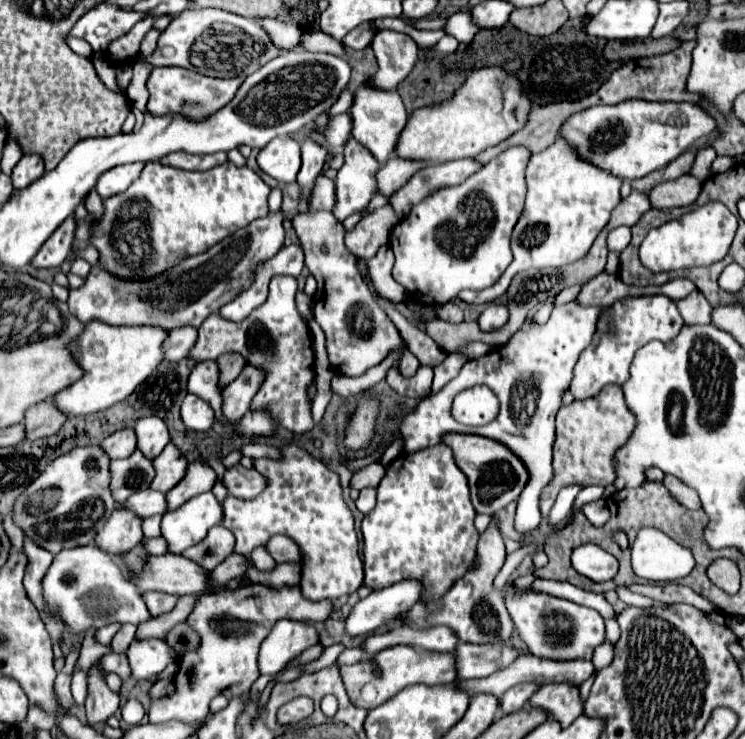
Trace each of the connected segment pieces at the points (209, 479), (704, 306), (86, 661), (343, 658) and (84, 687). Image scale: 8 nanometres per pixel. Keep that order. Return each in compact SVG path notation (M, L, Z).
M208 464L188 466L186 476L166 494L166 512L172 512L190 498L212 490L214 482L216 482L216 474L212 472L212 468L208 468Z
M690 294L676 302L684 324L710 324L712 322L712 306L704 298L704 294Z
M88 628L86 636L84 636L84 642L82 642L80 658L76 662L76 668L88 668L90 670L100 660L100 656L111 652L112 650L109 646L98 644L98 640L96 640L96 628L92 628L92 630Z
M356 646L356 648L346 648L346 650L338 656L336 664L338 664L338 666L342 666L342 664L356 664L356 660L362 660L362 648L360 648L360 646Z
M76 670L72 674L72 694L74 694L76 704L82 706L84 700L86 700L86 696L88 696L88 672Z

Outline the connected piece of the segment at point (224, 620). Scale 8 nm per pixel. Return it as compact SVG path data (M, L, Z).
M248 584L246 588L224 590L214 596L204 596L188 616L192 628L200 632L200 652L188 652L188 656L184 656L184 660L178 662L176 692L172 696L152 700L148 710L150 722L194 722L206 718L208 704L214 696L224 694L230 700L234 696L248 692L250 686L258 680L258 648L272 630L272 624L276 624L276 620L326 620L330 612L332 606L328 600L304 600L298 588L288 586L276 590L264 584Z

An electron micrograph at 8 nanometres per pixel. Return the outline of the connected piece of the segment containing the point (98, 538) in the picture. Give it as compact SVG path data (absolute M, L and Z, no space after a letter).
M116 510L108 522L96 532L94 542L98 548L112 556L124 556L142 540L142 520L132 512Z

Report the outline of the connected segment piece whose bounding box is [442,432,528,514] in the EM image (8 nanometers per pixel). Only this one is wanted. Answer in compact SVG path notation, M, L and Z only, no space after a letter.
M448 432L442 436L442 444L452 448L456 464L468 478L472 504L480 514L496 514L498 510L506 508L520 496L524 482L528 482L528 470L524 468L524 464L520 464L520 460L516 460L516 456L512 456L512 452L504 448L504 444L496 444L496 440L474 434Z

